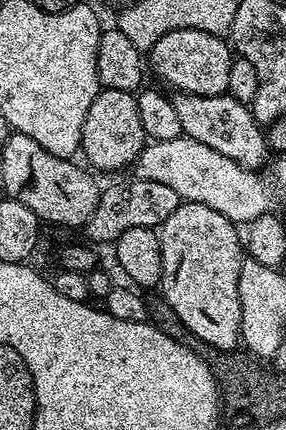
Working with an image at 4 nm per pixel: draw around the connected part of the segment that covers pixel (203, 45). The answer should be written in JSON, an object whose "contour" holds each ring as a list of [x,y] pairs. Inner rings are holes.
{"contour":[[[183,28],[162,34],[150,50],[150,64],[177,93],[190,95],[222,95],[228,91],[230,66],[234,59],[233,49],[223,36],[206,34],[206,30]],[[152,56],[152,60],[151,60]]]}

